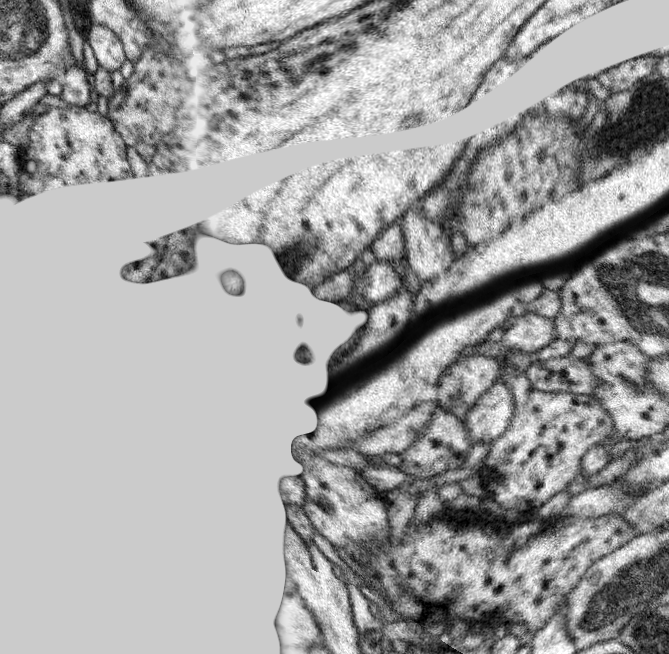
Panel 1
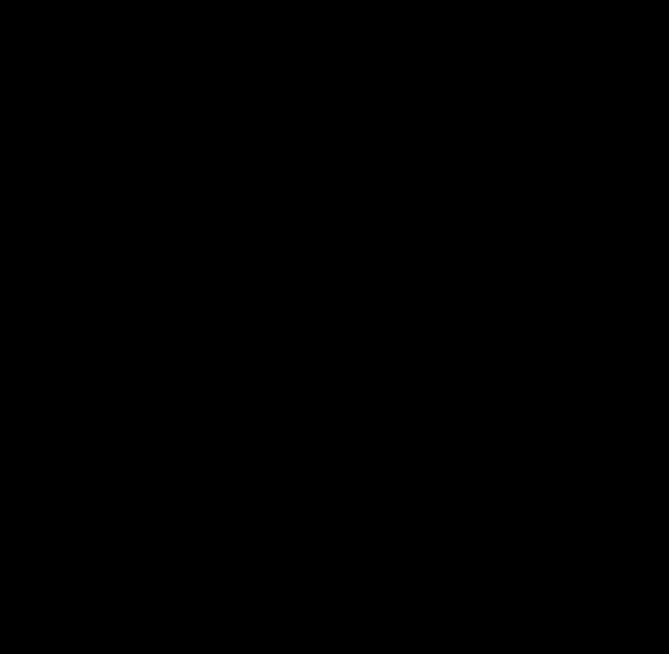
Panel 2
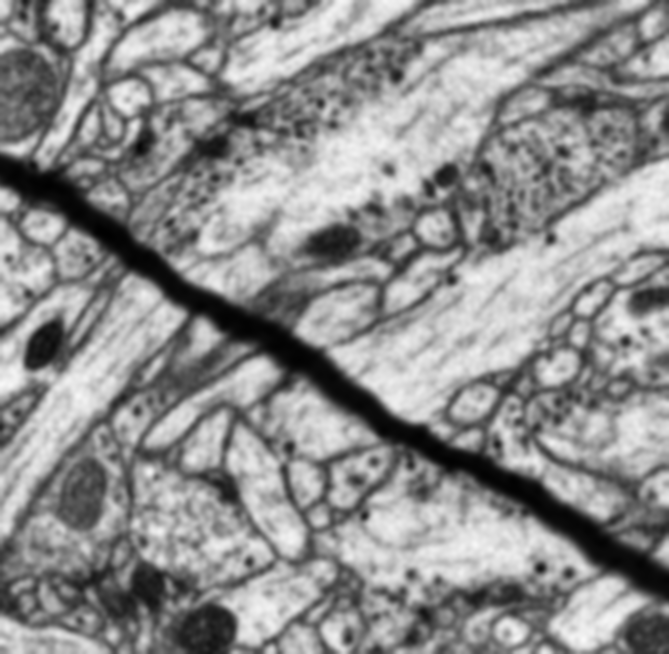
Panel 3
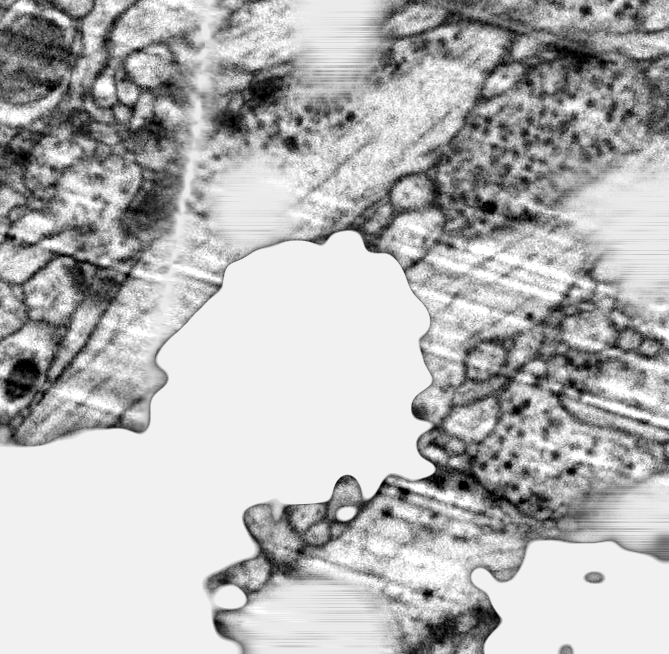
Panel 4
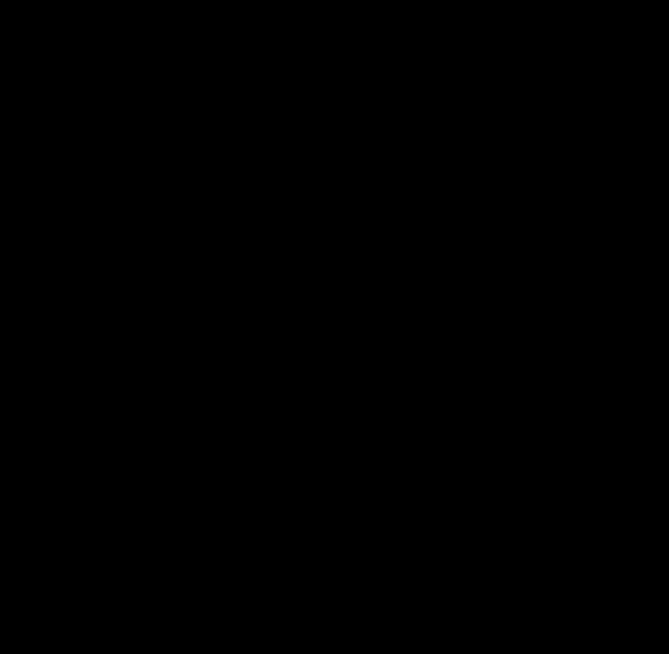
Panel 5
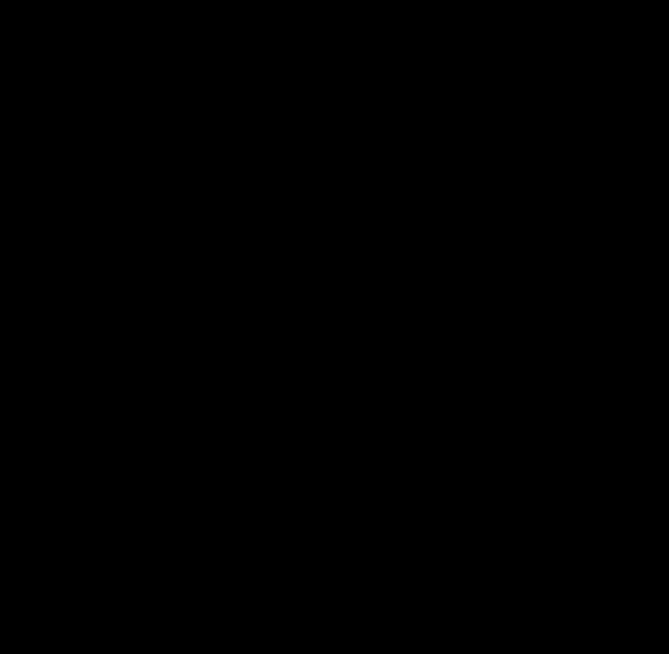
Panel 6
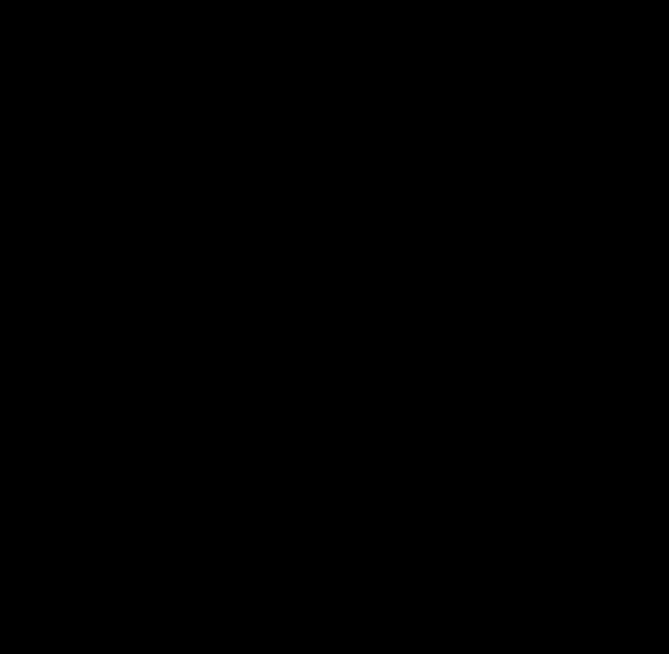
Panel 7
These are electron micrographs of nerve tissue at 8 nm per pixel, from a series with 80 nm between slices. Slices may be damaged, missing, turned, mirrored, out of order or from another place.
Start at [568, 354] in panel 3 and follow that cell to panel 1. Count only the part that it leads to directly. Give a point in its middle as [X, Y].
[535, 330]

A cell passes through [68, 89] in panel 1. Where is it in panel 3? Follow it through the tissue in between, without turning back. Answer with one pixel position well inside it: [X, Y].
[90, 129]

